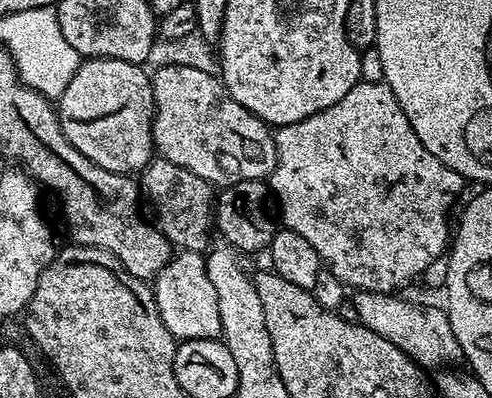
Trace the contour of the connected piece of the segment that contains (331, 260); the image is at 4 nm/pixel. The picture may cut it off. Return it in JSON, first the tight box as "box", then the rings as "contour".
{"box":[269,122,465,294],"contour":[[[297,122],[297,128],[294,128],[292,124],[284,124],[278,129],[281,133],[281,144],[275,144],[275,168],[272,170],[269,177],[269,187],[277,201],[278,211],[281,213],[282,223],[289,230],[293,230],[297,234],[301,234],[301,238],[305,238],[305,242],[309,242],[309,246],[313,246],[313,250],[317,250],[320,261],[325,265],[326,271],[332,272],[339,281],[344,284],[348,289],[367,291],[367,292],[382,292],[395,294],[400,291],[398,289],[402,284],[407,284],[410,280],[418,281],[422,277],[423,272],[434,262],[439,256],[444,255],[449,248],[449,228],[447,232],[447,212],[446,208],[450,206],[455,200],[455,195],[465,187],[465,181],[461,174],[457,174],[453,170],[449,170],[449,166],[445,166],[437,158],[429,158],[429,170],[431,172],[425,172],[425,176],[421,176],[421,182],[419,178],[415,176],[415,186],[409,186],[409,184],[387,184],[385,186],[385,178],[383,182],[381,180],[375,180],[375,174],[381,172],[381,168],[377,164],[369,164],[371,160],[365,160],[365,158],[347,158],[345,164],[341,164],[339,168],[335,168],[335,164],[325,164],[323,160],[315,160],[313,156],[305,154],[305,144],[303,144],[303,126],[299,126]]]}

